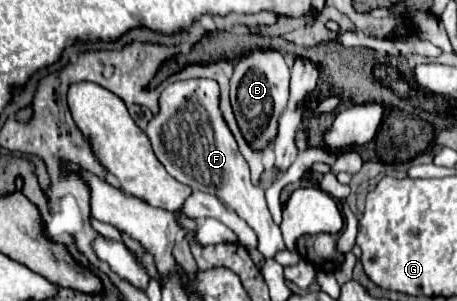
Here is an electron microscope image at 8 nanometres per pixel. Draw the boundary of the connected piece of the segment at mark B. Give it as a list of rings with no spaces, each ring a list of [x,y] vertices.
[[[254,50],[244,60],[234,62],[234,74],[230,78],[230,104],[240,126],[244,140],[254,150],[268,148],[278,132],[278,118],[288,100],[290,68],[278,50]]]

